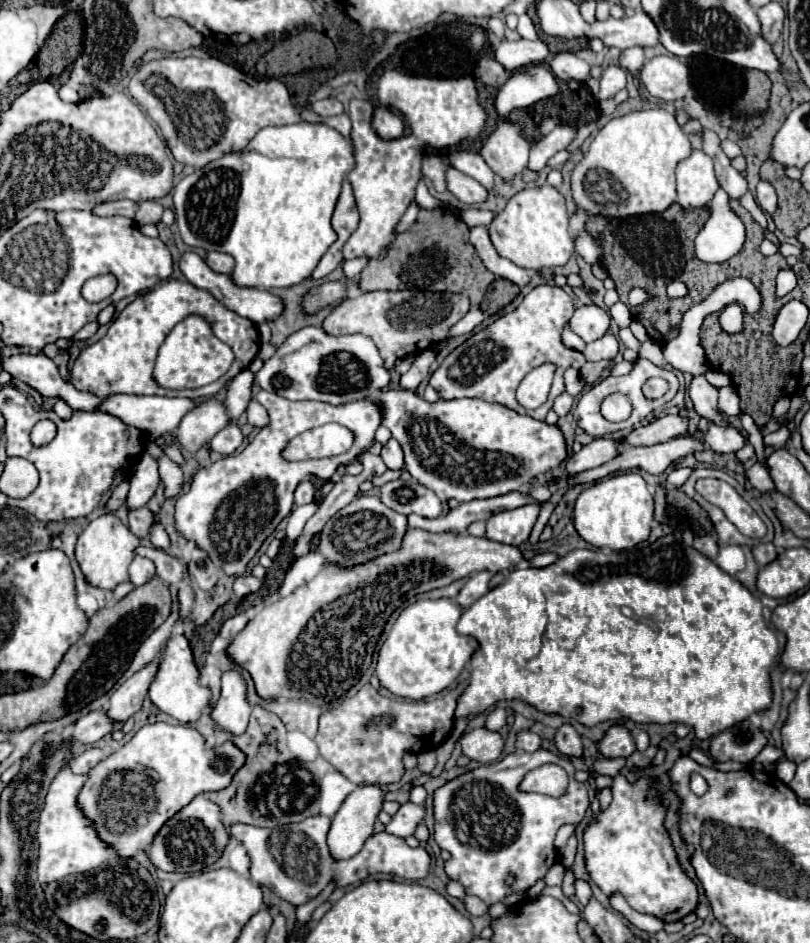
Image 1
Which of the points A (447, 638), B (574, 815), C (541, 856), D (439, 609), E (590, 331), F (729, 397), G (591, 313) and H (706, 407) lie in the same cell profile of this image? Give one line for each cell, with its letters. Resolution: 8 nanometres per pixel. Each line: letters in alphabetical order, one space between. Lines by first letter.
A D
B C
E G
F
H

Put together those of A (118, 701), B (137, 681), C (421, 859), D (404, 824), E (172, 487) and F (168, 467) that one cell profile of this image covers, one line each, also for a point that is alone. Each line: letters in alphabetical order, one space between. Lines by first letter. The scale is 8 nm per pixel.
A B
C
D
E F

